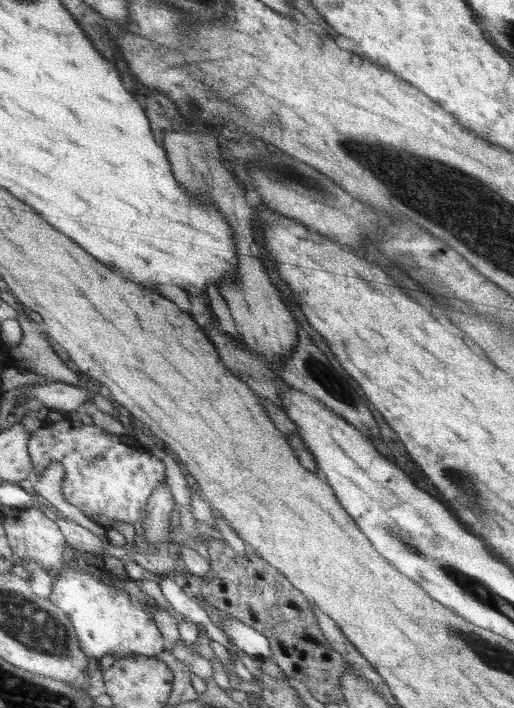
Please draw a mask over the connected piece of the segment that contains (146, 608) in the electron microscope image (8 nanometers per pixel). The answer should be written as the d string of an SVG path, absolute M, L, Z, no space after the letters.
M67 566L59 569L55 583L47 598L72 619L86 656L101 659L112 654L117 661L139 655L154 657L166 649L165 640L151 615L160 606L142 592L133 579L122 579L122 590L116 590L116 586L109 586L87 572Z

